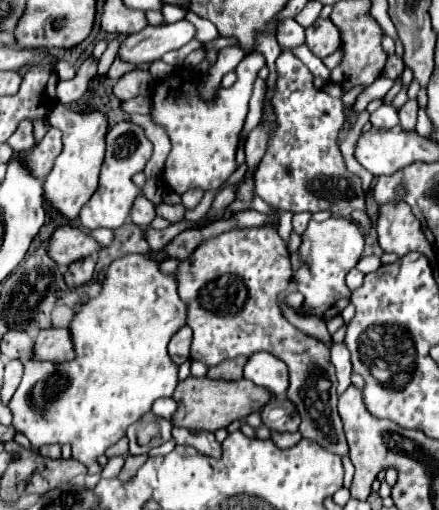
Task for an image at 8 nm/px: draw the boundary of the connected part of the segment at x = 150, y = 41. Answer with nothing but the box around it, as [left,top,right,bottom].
[119,19,195,63]

